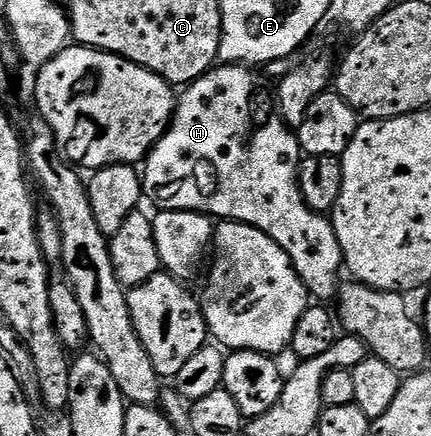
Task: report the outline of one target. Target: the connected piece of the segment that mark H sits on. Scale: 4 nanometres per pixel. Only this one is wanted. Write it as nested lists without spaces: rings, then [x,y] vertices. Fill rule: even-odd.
[[[228,63],[218,64],[216,67],[203,74],[197,81],[193,81],[190,85],[184,86],[185,93],[176,98],[175,108],[173,110],[173,120],[164,135],[157,140],[157,145],[149,156],[143,162],[143,193],[146,198],[149,197],[162,210],[177,210],[179,212],[199,212],[208,215],[213,219],[228,219],[231,221],[241,221],[245,225],[255,227],[259,231],[266,233],[275,243],[279,243],[279,247],[283,247],[283,251],[287,251],[287,255],[291,259],[291,263],[295,267],[295,271],[299,275],[299,279],[303,279],[303,283],[309,289],[310,294],[317,299],[325,299],[321,297],[329,297],[338,292],[339,280],[337,281],[337,272],[342,272],[343,262],[341,259],[341,248],[337,242],[337,236],[333,230],[333,222],[326,214],[314,213],[309,205],[303,199],[301,188],[297,186],[297,170],[301,168],[303,154],[301,145],[297,142],[297,134],[290,126],[281,120],[280,116],[275,112],[275,97],[267,86],[261,82],[260,72],[254,71],[248,65],[230,65]]]

